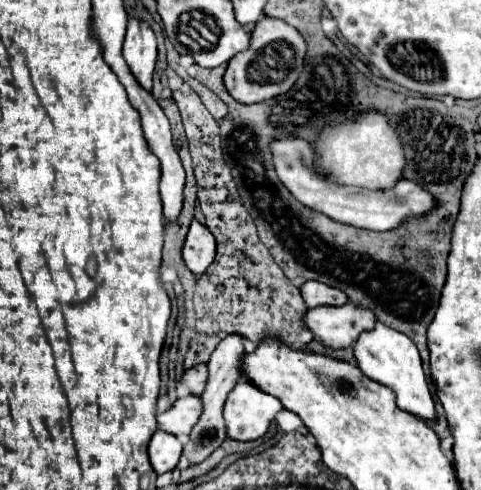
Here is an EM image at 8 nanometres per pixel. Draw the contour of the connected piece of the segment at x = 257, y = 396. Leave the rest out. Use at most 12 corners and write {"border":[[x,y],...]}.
{"border":[[239,381],[225,403],[227,435],[263,437],[281,401]]}

